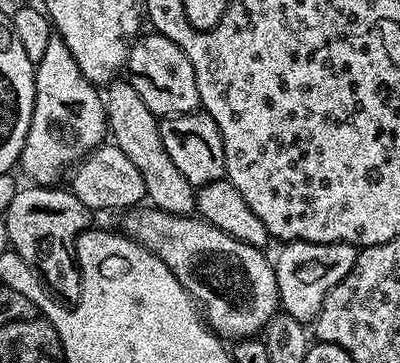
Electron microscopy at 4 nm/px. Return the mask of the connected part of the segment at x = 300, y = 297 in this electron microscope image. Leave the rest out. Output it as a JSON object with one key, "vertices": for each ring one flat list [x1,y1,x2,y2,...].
{"vertices":[[290,240,282,243,273,260,275,282,279,286,279,308,284,315,302,322,311,322,319,314,323,306,323,298,355,266,358,249,351,244,320,244,319,242,303,242]]}

